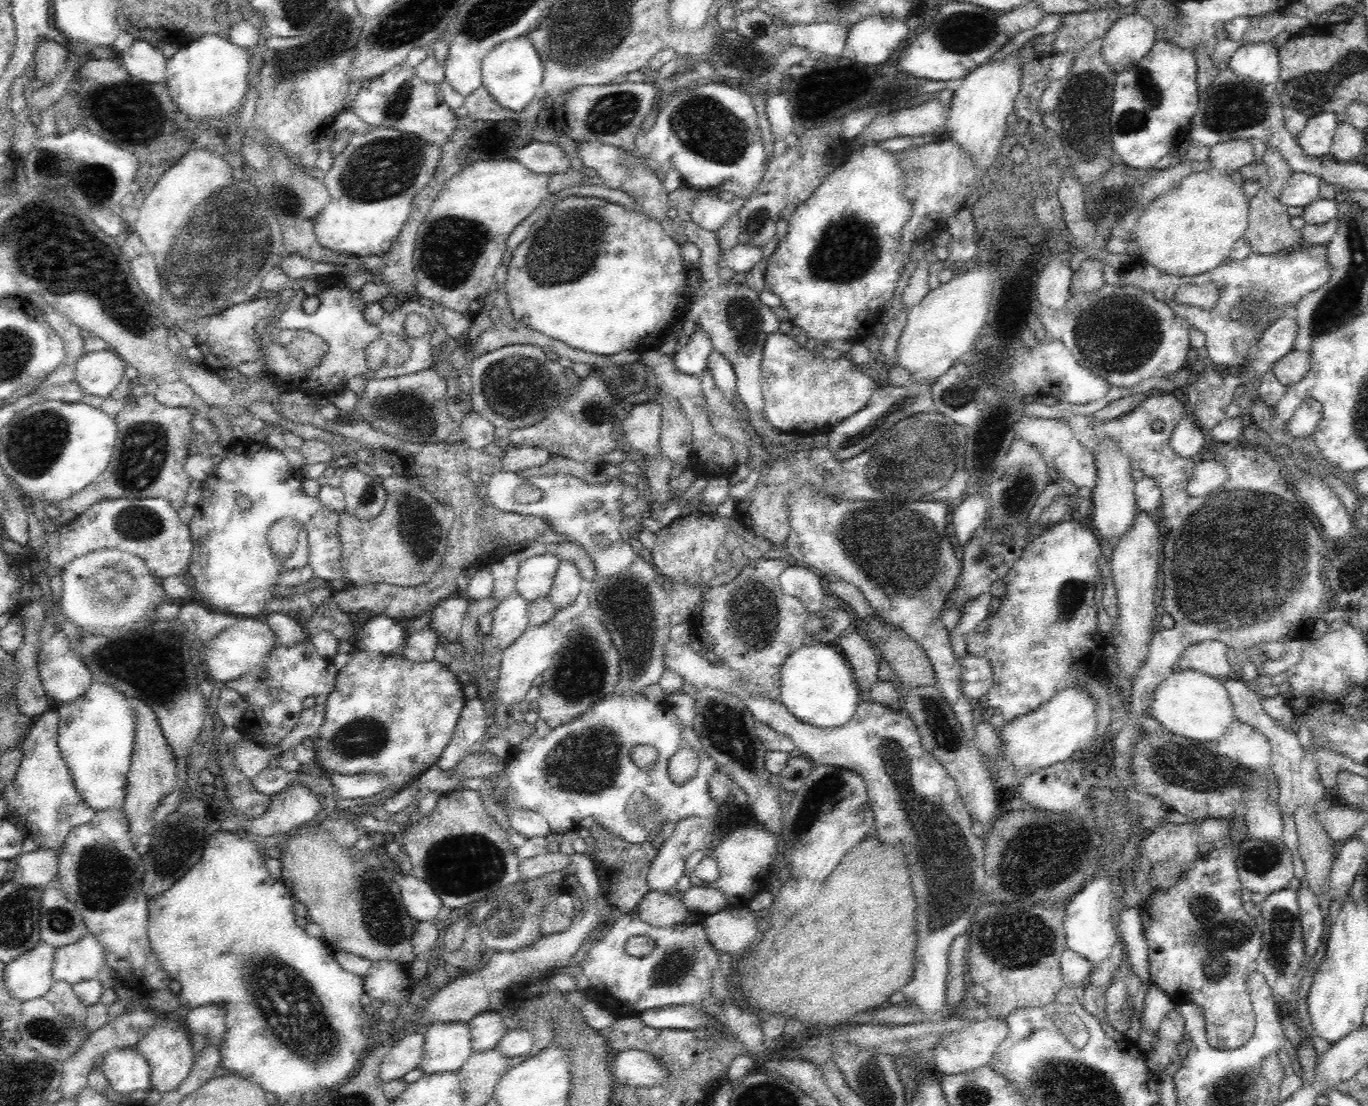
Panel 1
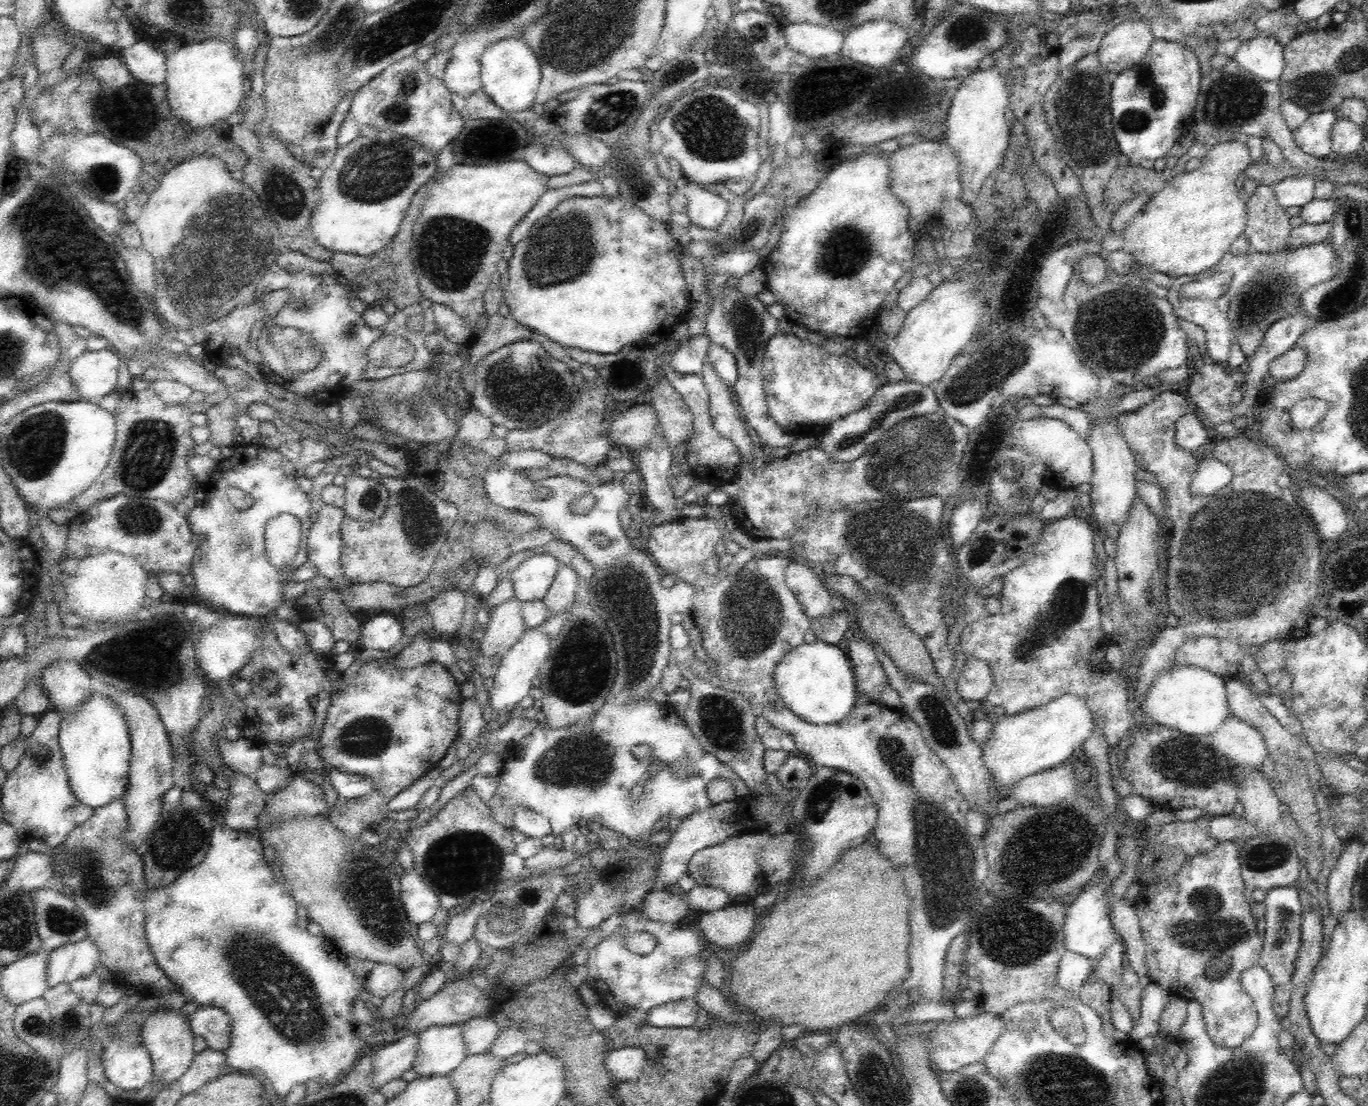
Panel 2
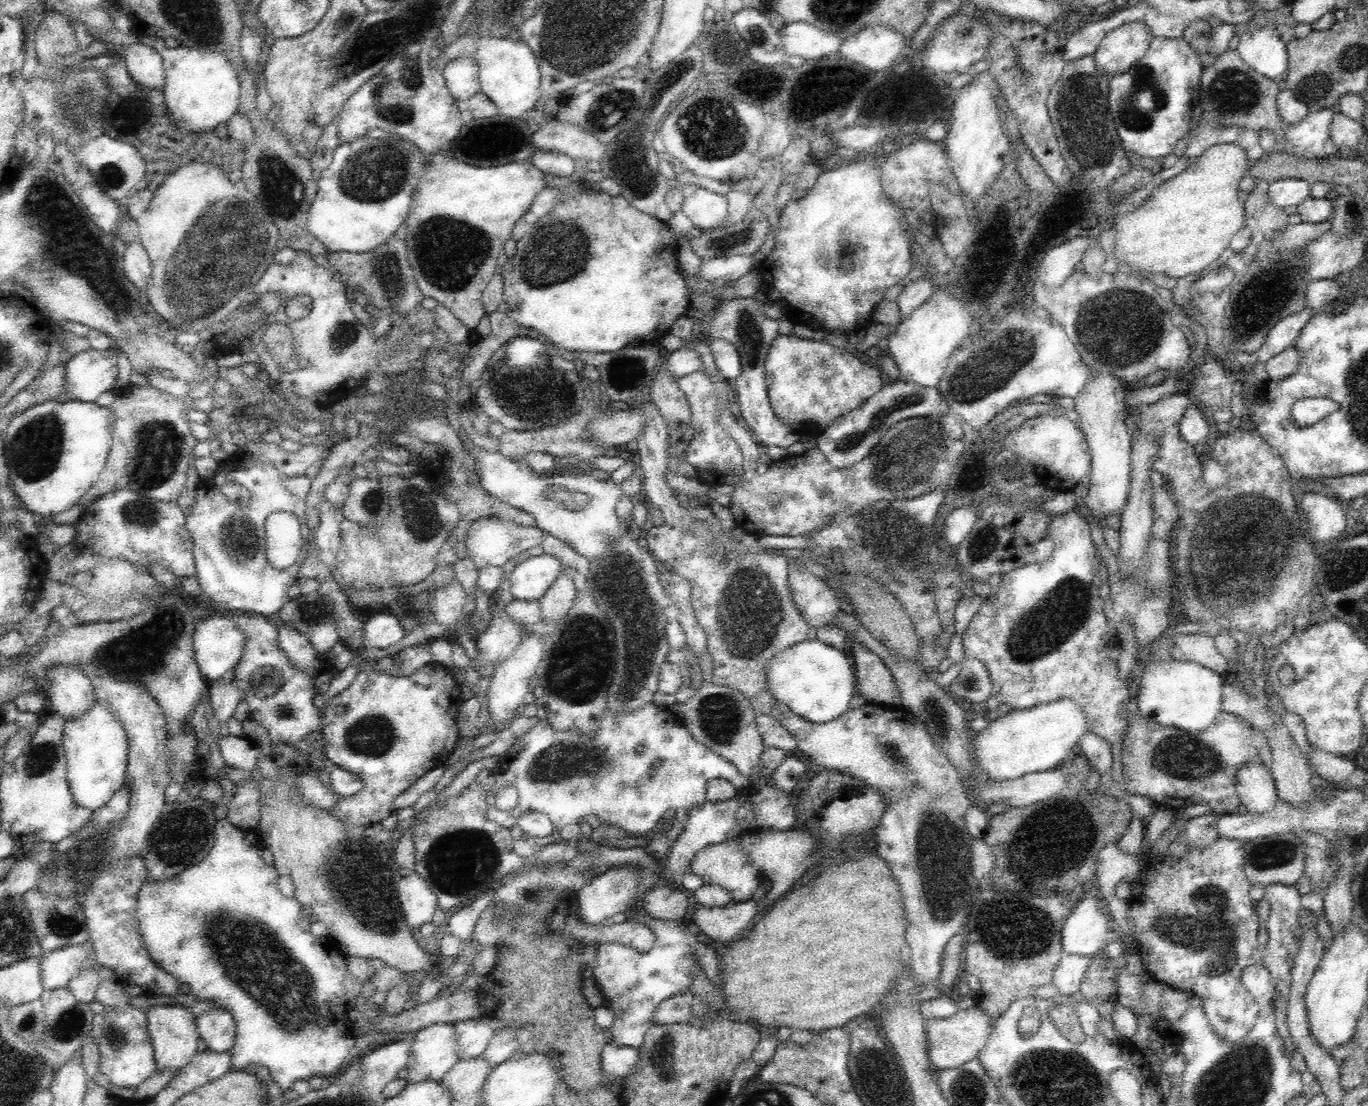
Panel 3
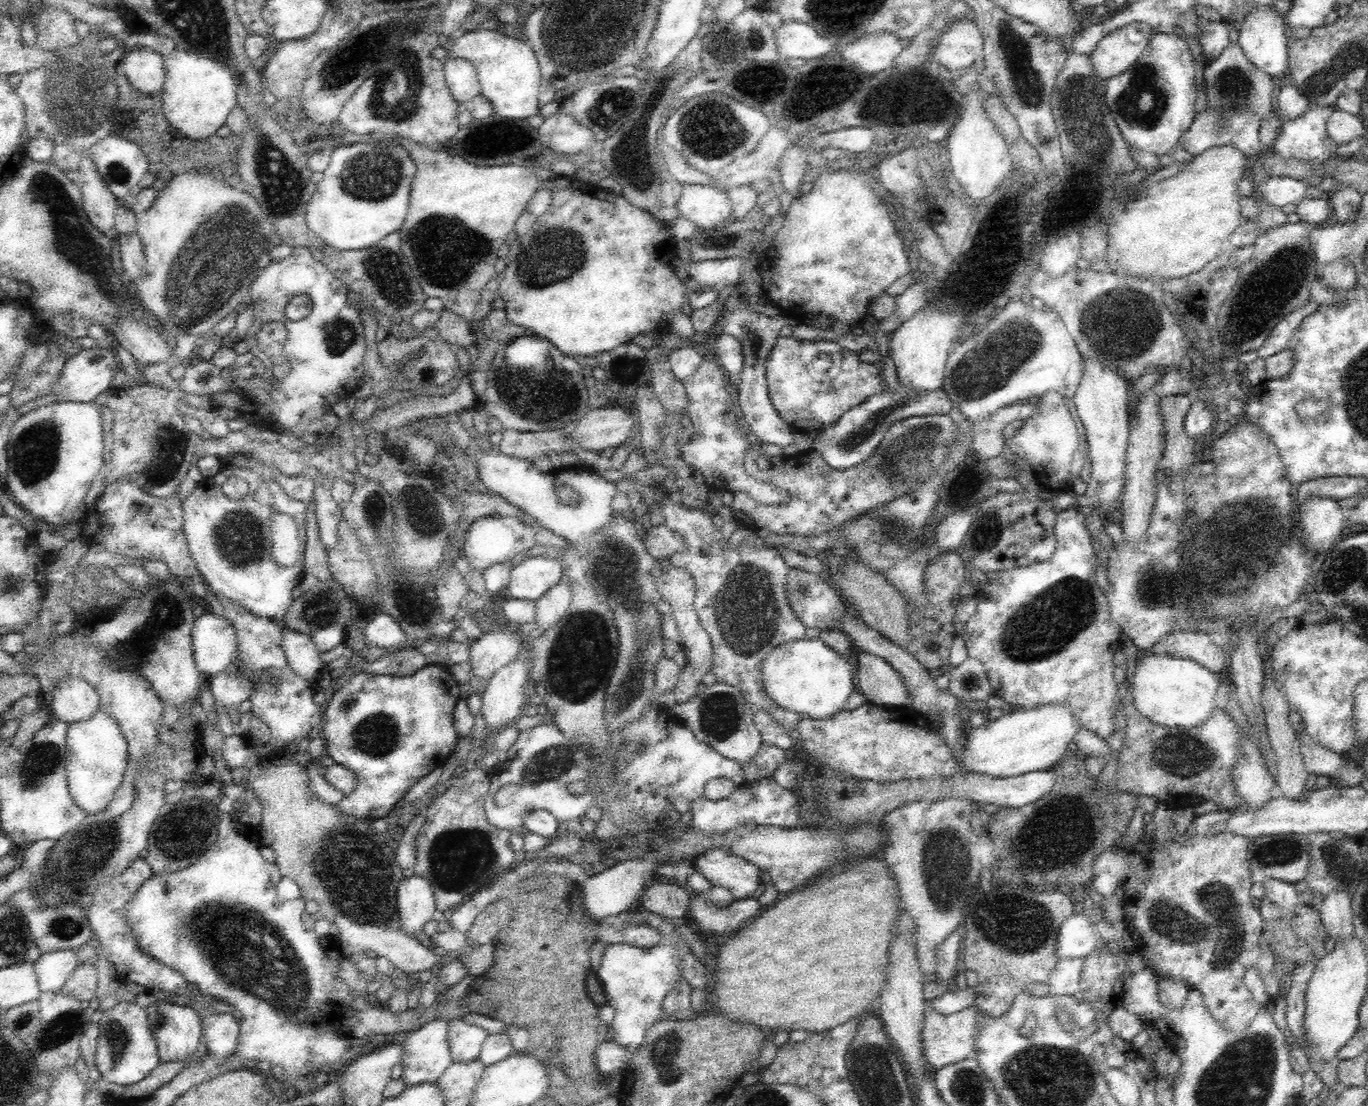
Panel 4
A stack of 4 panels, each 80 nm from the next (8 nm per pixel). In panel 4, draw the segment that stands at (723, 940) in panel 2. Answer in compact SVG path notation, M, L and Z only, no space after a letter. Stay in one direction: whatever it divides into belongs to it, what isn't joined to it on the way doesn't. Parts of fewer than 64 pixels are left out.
M691 892L689 910L694 926L700 926L700 931L726 934L738 929L748 918L758 914L760 904L756 898L736 899L728 907L718 907L706 898L704 892Z

